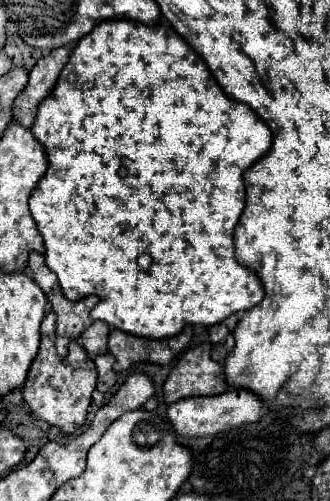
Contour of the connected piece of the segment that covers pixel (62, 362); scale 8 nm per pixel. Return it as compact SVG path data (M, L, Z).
M50 310L42 322L42 340L40 350L28 370L28 378L22 386L24 400L28 402L30 410L46 420L52 426L58 426L62 432L70 434L78 426L84 424L86 412L92 400L92 390L96 388L96 366L88 352L78 346L78 342L72 342L68 346L68 356L60 358L54 348L54 312Z

